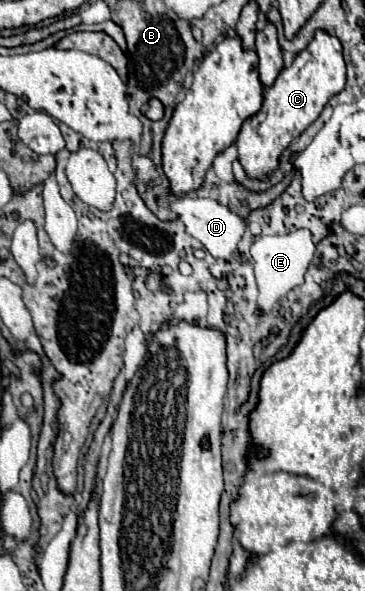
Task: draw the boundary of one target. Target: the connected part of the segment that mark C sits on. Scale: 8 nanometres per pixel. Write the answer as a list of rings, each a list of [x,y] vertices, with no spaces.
[[[319,30],[311,44],[295,56],[293,64],[281,70],[275,84],[265,94],[261,112],[251,116],[243,124],[235,142],[239,152],[237,160],[241,162],[249,178],[267,180],[269,174],[279,168],[279,156],[291,144],[291,140],[319,118],[329,98],[343,90],[345,62],[341,50],[341,42],[335,36],[329,36],[327,32]]]

